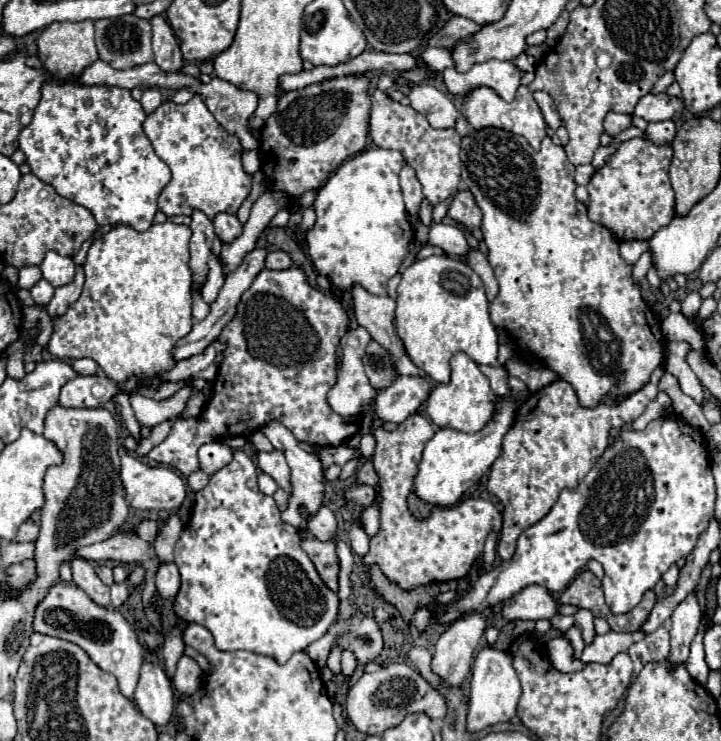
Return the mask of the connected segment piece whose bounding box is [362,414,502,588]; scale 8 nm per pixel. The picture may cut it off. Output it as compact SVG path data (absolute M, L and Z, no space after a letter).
M422 414L408 416L394 432L386 432L382 428L374 432L376 448L372 454L372 464L380 478L378 486L382 494L382 530L370 540L370 552L362 560L368 566L378 564L384 574L392 578L392 582L404 588L422 586L424 582L464 578L476 556L484 550L488 532L492 528L494 532L500 532L502 528L502 514L494 508L492 502L482 498L468 498L452 508L438 508L438 512L432 512L426 520L416 520L410 514L406 498L412 490L416 466L420 462L420 452L416 450L422 450L432 434L434 428Z

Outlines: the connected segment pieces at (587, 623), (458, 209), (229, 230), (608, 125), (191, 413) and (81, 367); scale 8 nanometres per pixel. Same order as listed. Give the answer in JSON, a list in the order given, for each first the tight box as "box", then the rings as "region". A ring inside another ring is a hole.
[{"box":[574,610,594,644],"region":[[[580,610],[580,612],[576,612],[574,614],[574,618],[576,618],[576,624],[582,628],[582,636],[584,636],[584,642],[586,644],[590,644],[592,642],[592,638],[594,638],[594,616],[592,616],[592,612],[590,610]]]},{"box":[448,190,482,230],"region":[[[468,190],[456,192],[456,196],[448,208],[448,216],[462,222],[468,230],[478,228],[482,224],[482,212],[480,212],[474,196]]]},{"box":[214,212,242,244],"region":[[[222,212],[214,220],[214,228],[216,228],[216,236],[220,238],[220,242],[228,244],[228,242],[232,242],[232,240],[236,240],[240,236],[242,224],[238,222],[238,218],[234,214]]]},{"box":[604,112,632,136],"region":[[[610,112],[604,120],[604,130],[606,134],[610,136],[616,136],[620,134],[622,130],[630,128],[632,126],[632,114],[618,114],[618,112]]]},{"box":[184,392,204,418],"region":[[[196,392],[188,404],[186,404],[186,410],[184,410],[184,416],[186,418],[198,418],[202,414],[202,408],[204,408],[204,396],[200,392]]]},{"box":[72,358,98,376],"region":[[[90,358],[74,360],[74,362],[72,362],[72,368],[74,368],[78,374],[82,374],[82,376],[92,376],[92,374],[98,372],[98,364],[96,364],[94,360],[90,360]]]}]

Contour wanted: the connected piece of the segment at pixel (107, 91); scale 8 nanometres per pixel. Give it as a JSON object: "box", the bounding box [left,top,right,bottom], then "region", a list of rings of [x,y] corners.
{"box":[18,80,170,232],"region":[[[46,80],[40,92],[42,98],[34,108],[32,122],[20,132],[18,138],[20,150],[26,154],[32,174],[54,186],[60,196],[88,208],[94,214],[98,226],[124,224],[138,232],[148,230],[158,210],[156,198],[170,182],[170,170],[168,164],[156,156],[148,136],[142,130],[146,112],[142,110],[140,102],[132,98],[128,88],[84,86],[80,82],[62,84],[58,80]]]}

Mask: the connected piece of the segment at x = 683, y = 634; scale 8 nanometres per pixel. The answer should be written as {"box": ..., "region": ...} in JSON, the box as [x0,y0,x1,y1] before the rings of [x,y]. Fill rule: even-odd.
{"box":[668,594,702,664],"region":[[[688,594],[684,602],[680,602],[672,612],[670,636],[672,636],[672,654],[668,656],[670,664],[680,664],[688,660],[690,642],[698,632],[702,620],[702,608],[698,604],[696,594]]]}

